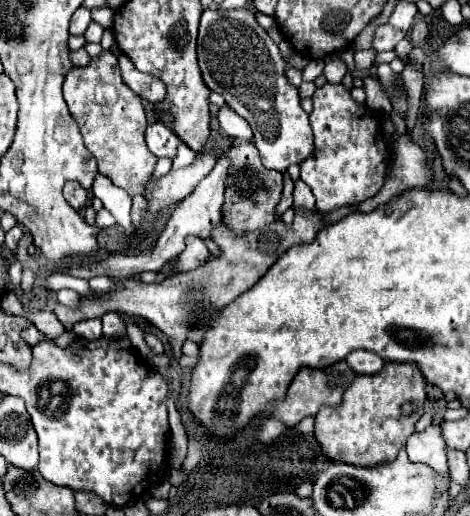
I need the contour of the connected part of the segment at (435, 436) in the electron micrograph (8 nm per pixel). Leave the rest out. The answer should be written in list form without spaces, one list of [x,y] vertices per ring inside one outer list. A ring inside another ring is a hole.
[[[430,425],[422,433],[414,433],[408,437],[406,453],[412,463],[426,463],[436,473],[436,499],[446,489],[448,479],[448,459],[446,459],[446,443],[442,439],[442,427]]]

